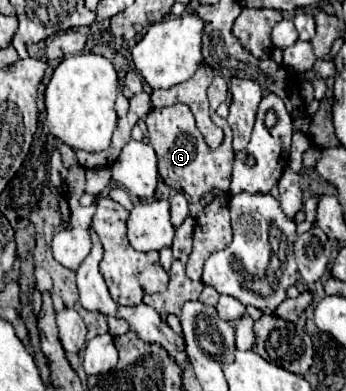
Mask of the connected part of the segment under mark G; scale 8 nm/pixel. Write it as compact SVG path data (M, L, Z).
M216 77L214 83L208 89L208 99L210 99L210 117L212 121L222 127L224 131L224 143L218 149L210 149L200 131L194 125L194 115L186 105L172 105L172 107L162 107L162 109L152 109L146 117L146 127L148 127L148 137L150 145L154 147L158 155L158 173L162 181L176 191L182 191L190 201L202 201L208 193L214 189L222 189L230 185L230 175L232 175L232 161L234 161L234 149L232 149L232 129L228 127L228 121L216 115L216 107L224 103L228 97L228 85L222 77Z

